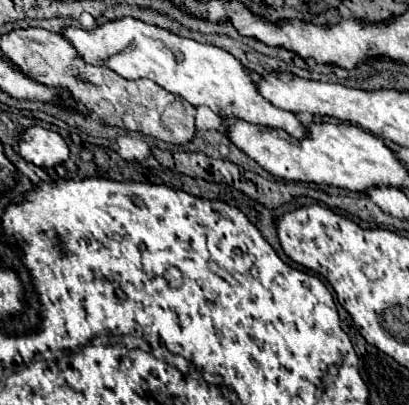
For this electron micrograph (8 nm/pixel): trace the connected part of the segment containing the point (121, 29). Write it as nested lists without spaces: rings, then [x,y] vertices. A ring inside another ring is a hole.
[[[131,17],[105,23],[93,31],[69,27],[63,31],[63,37],[73,43],[73,47],[87,63],[109,67],[129,81],[151,79],[153,83],[165,87],[165,91],[183,97],[193,107],[205,105],[227,119],[245,119],[253,125],[283,129],[293,135],[293,139],[305,139],[305,135],[309,135],[295,113],[271,105],[257,91],[253,75],[241,65],[241,61],[219,47],[177,37],[165,29]]]

